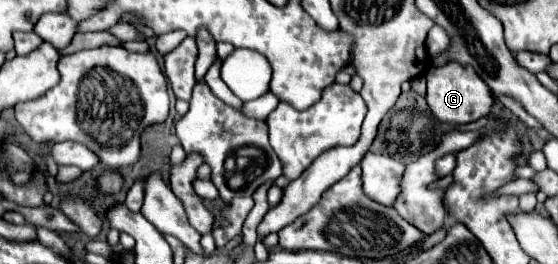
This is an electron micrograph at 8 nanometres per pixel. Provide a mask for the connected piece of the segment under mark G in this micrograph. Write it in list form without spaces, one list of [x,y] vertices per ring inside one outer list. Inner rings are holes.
[[[448,62],[440,68],[430,68],[424,76],[426,76],[426,82],[428,82],[426,102],[432,110],[432,114],[440,122],[468,124],[468,122],[476,122],[478,118],[482,118],[490,112],[490,106],[494,102],[494,94],[488,90],[486,82],[482,82],[478,78],[478,74],[472,70],[472,66],[462,66],[458,62]]]

